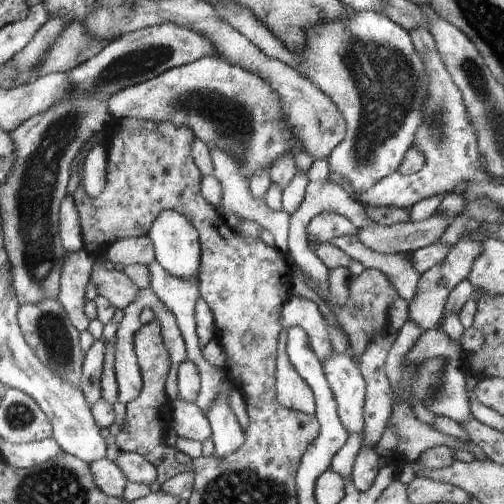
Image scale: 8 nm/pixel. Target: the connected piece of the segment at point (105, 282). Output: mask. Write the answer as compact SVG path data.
M94 262L89 282L96 288L97 294L106 298L115 309L126 309L138 295L138 289L118 270L106 270L102 264Z

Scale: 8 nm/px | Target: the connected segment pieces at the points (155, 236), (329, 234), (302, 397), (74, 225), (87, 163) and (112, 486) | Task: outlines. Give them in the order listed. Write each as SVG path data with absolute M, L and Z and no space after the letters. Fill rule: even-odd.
M171 209L160 212L147 236L152 240L155 260L169 276L185 279L187 282L194 281L199 276L201 264L199 235L182 214Z
M323 211L306 226L308 244L314 250L316 246L329 242L335 237L354 237L358 229L344 216Z
M281 329L277 343L275 388L279 404L305 414L315 414L315 399L312 390L292 367L286 351L288 331Z
M68 192L59 207L59 236L64 251L77 252L83 249L79 212Z
M102 143L87 153L83 164L83 188L90 197L98 197L105 186L107 151Z
M105 457L97 462L92 462L89 468L99 490L110 497L123 496L128 480L114 462Z

